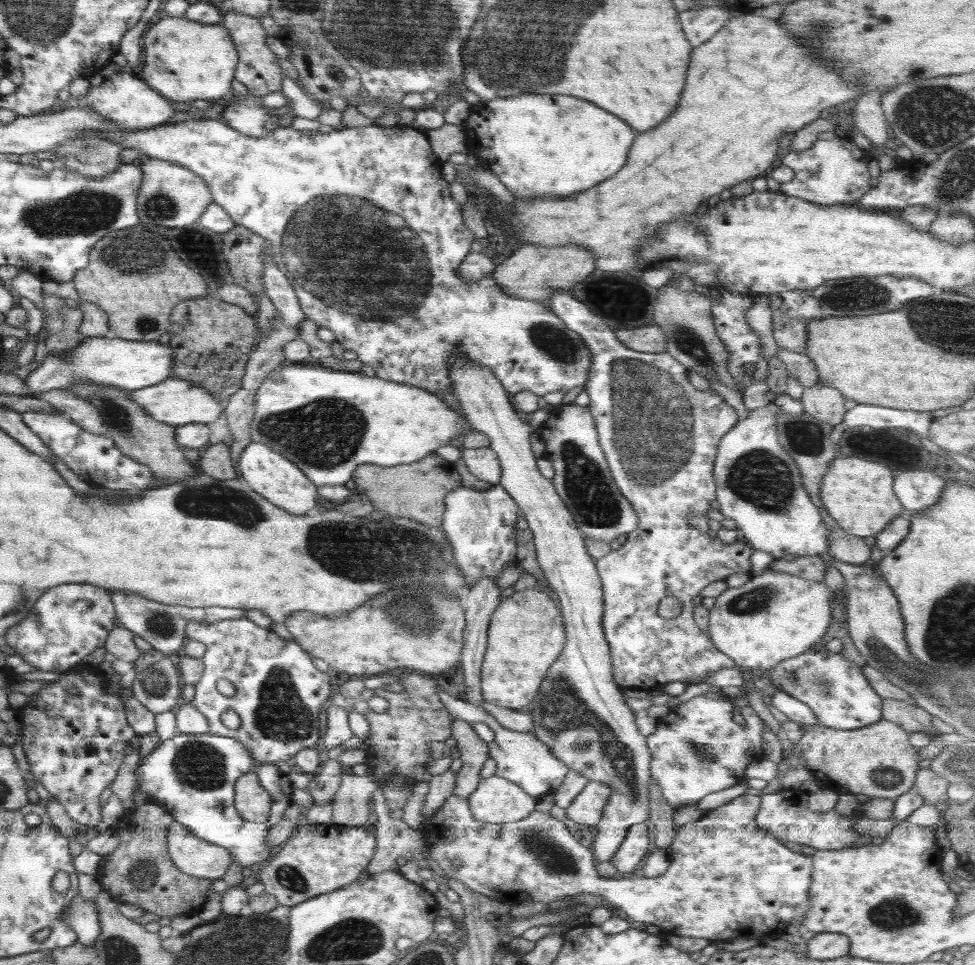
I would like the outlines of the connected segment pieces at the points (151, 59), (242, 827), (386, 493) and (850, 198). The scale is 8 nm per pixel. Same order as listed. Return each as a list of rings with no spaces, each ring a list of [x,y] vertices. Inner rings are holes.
[[[163,15],[163,17],[159,17],[158,20],[149,21],[148,26],[151,27],[142,35],[142,42],[144,42],[144,52],[146,52],[146,58],[144,59],[144,62],[146,63],[146,66],[144,69],[142,69],[142,73],[139,74],[140,78],[142,78],[144,81],[148,83],[148,86],[153,87],[156,91],[159,91],[160,94],[164,94],[165,97],[167,97],[169,100],[176,100],[177,102],[182,102],[182,100],[190,100],[190,102],[198,99],[210,101],[210,100],[218,100],[222,98],[225,94],[228,94],[230,92],[231,88],[231,82],[235,79],[234,73],[236,70],[236,65],[239,61],[239,56],[237,55],[232,37],[230,35],[230,32],[227,30],[227,27],[223,25],[223,23],[218,24],[204,24],[199,23],[196,21],[193,21],[192,19],[187,19],[186,17],[166,17]]]
[[[178,733],[170,740],[161,740],[156,750],[152,750],[136,767],[135,781],[137,788],[139,786],[142,792],[148,794],[154,804],[164,807],[174,816],[174,822],[188,827],[192,834],[206,842],[223,846],[242,868],[253,869],[273,856],[275,851],[266,844],[268,832],[284,819],[294,789],[288,774],[276,765],[258,763],[252,752],[235,738],[210,733]],[[250,771],[257,772],[260,784],[270,793],[270,813],[264,823],[244,820],[234,804],[236,781]]]
[[[436,452],[410,464],[389,467],[363,464],[356,467],[351,477],[357,494],[366,494],[375,511],[405,516],[428,526],[441,526],[446,495],[463,486],[454,463],[444,460]]]
[[[849,137],[817,139],[811,148],[790,151],[780,159],[779,164],[784,164],[794,171],[792,180],[782,183],[779,192],[792,198],[806,200],[806,202],[823,206],[856,204],[862,195],[872,188],[869,183],[870,173],[868,173],[862,150]]]

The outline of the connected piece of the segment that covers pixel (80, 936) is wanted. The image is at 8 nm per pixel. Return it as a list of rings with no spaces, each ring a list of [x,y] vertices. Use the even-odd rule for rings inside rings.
[[[77,894],[70,906],[61,914],[63,919],[74,929],[77,934],[77,941],[82,944],[92,945],[100,934],[100,921],[93,901],[84,901]]]

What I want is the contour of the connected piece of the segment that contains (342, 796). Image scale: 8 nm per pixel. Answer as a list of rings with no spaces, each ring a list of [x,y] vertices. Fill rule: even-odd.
[[[342,769],[340,786],[330,802],[334,811],[332,824],[348,827],[363,827],[369,820],[370,809],[372,807],[371,794],[378,792],[379,788],[379,781],[373,775],[359,776],[354,773],[346,773]]]

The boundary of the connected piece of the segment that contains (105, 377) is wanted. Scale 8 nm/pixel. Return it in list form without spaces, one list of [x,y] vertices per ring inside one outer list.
[[[111,335],[103,338],[87,338],[78,349],[67,353],[50,353],[24,380],[27,396],[30,393],[48,393],[56,389],[68,389],[79,382],[94,382],[102,386],[115,386],[135,391],[158,385],[172,376],[174,350],[156,341],[130,341]]]

